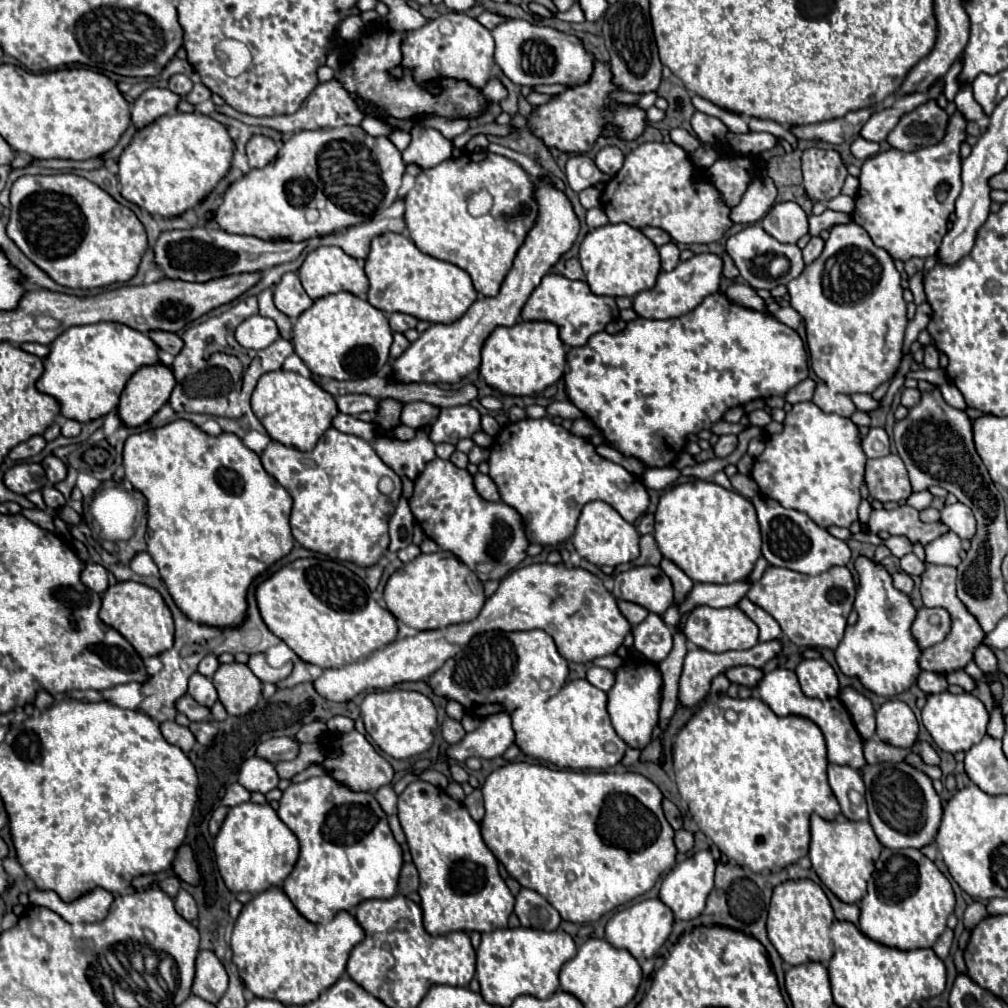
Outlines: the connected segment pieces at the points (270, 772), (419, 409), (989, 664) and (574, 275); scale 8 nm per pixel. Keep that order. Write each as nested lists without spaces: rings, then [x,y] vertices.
[[[253,756],[253,758],[247,758],[247,762],[243,762],[239,770],[239,784],[245,786],[249,792],[267,794],[279,784],[279,774],[273,762]]]
[[[409,402],[409,404],[403,404],[401,422],[411,428],[425,428],[433,424],[437,414],[439,414],[437,406],[431,406],[427,402]]]
[[[981,644],[981,646],[975,650],[975,664],[977,664],[985,674],[997,672],[997,658],[995,658],[995,654],[993,654],[985,644]]]
[[[571,258],[571,260],[565,262],[565,272],[563,272],[563,276],[569,278],[569,280],[585,280],[583,270],[581,270],[581,264],[579,264],[577,258]]]

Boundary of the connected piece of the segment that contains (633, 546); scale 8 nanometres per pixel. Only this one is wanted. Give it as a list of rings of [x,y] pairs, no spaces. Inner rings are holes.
[[[595,500],[583,506],[575,534],[573,534],[573,546],[579,552],[579,556],[587,558],[589,562],[597,566],[619,566],[625,562],[631,562],[639,556],[639,534],[635,526],[621,518],[621,514],[609,506],[607,502]]]

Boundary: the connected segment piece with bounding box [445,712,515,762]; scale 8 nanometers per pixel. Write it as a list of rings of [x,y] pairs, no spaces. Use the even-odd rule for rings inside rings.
[[[499,712],[483,718],[475,732],[465,734],[459,744],[451,744],[445,754],[457,762],[465,762],[471,756],[489,760],[501,756],[513,744],[513,740],[515,734],[511,728],[511,716],[507,712]]]

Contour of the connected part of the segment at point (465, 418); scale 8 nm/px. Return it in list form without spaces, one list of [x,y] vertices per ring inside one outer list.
[[[465,404],[465,406],[453,406],[453,408],[441,408],[439,418],[435,420],[429,438],[433,444],[449,442],[457,444],[461,438],[471,438],[479,426],[479,412]]]

